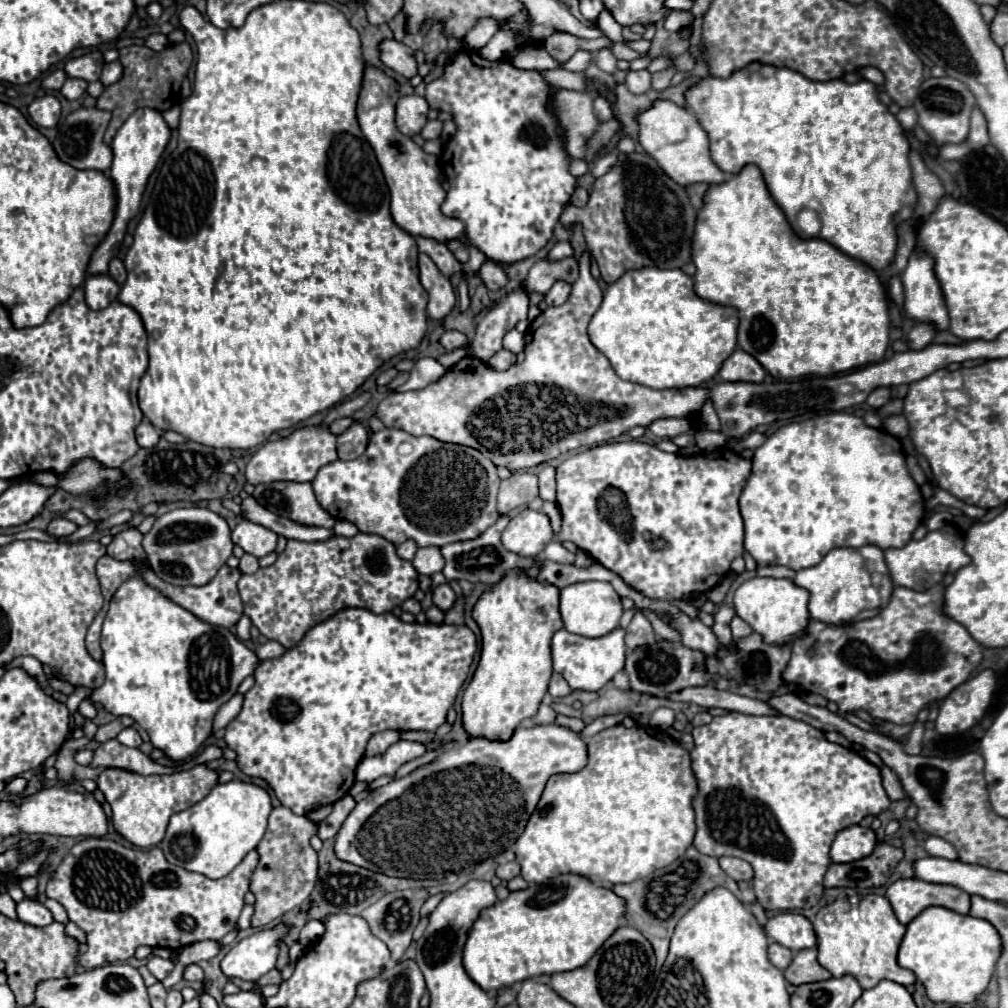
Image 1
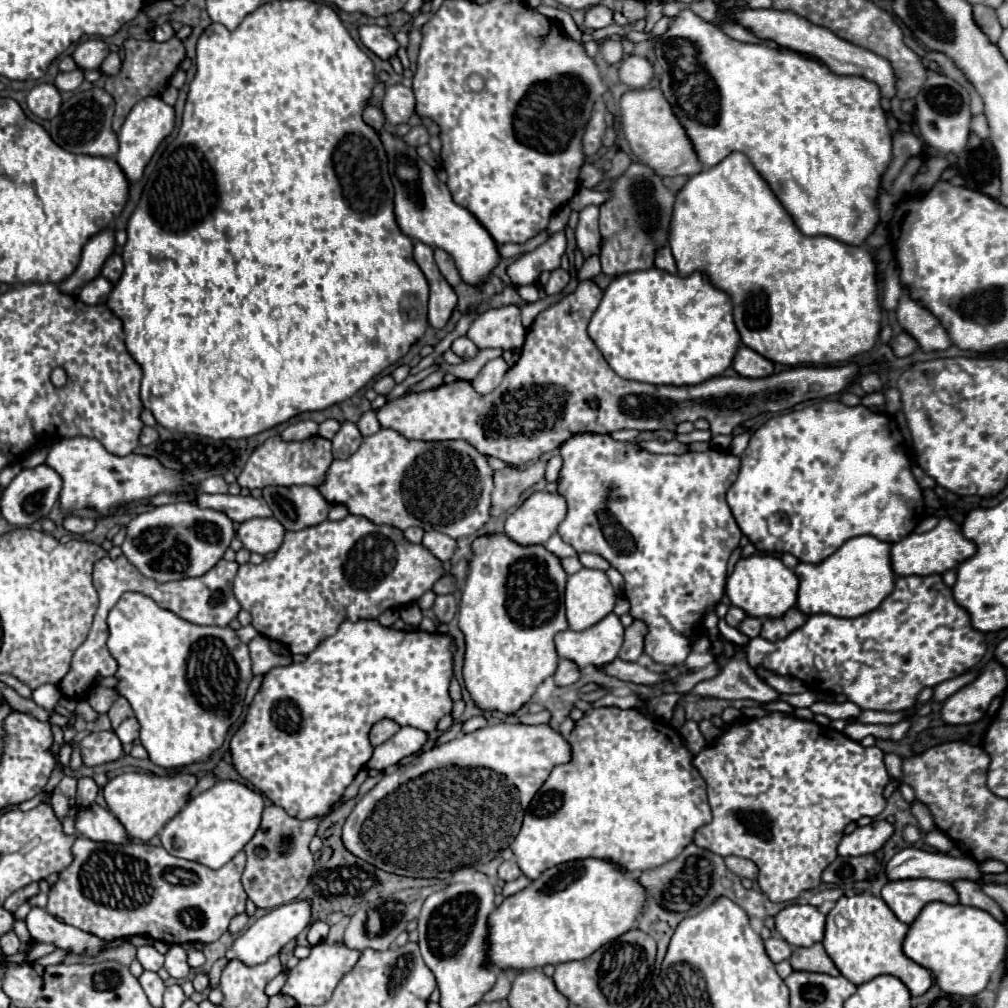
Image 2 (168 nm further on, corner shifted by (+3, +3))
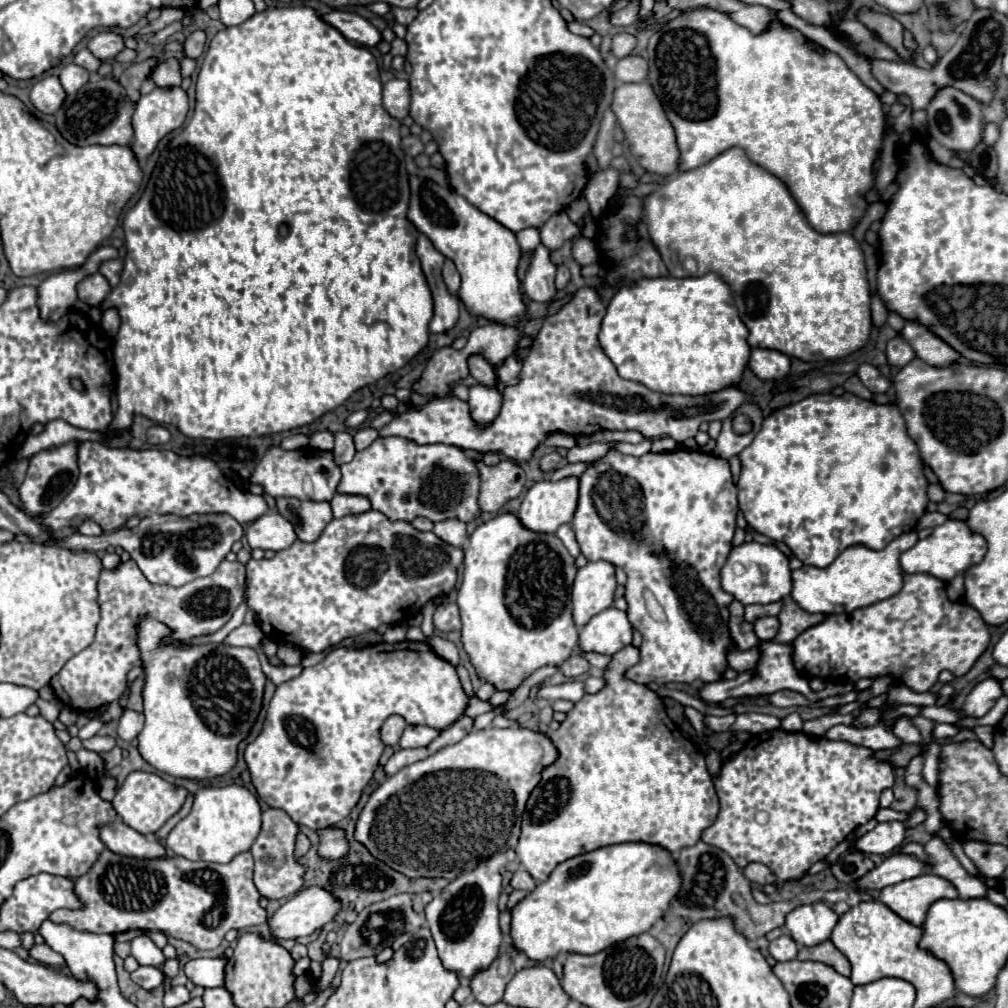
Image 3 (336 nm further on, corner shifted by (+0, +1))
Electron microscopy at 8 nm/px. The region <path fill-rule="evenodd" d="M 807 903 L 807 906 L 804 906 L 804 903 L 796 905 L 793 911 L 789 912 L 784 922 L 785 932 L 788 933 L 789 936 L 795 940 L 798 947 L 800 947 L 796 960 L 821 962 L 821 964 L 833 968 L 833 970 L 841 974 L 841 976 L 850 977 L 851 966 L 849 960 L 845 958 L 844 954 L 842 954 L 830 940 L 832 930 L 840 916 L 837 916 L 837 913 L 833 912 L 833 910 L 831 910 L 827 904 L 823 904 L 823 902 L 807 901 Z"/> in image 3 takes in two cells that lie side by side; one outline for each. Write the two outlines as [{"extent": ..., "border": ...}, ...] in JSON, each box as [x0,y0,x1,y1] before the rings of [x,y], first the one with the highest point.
[{"extent":[785,901,840,947],"border":[[[807,901],[796,905],[785,918],[785,932],[795,940],[798,947],[817,946],[830,939],[840,916],[823,902]]]},{"extent":[796,939,851,977],"border":[[[830,939],[817,946],[800,947],[796,960],[821,962],[821,964],[833,968],[841,976],[850,977],[851,975],[849,960],[833,945]]]}]

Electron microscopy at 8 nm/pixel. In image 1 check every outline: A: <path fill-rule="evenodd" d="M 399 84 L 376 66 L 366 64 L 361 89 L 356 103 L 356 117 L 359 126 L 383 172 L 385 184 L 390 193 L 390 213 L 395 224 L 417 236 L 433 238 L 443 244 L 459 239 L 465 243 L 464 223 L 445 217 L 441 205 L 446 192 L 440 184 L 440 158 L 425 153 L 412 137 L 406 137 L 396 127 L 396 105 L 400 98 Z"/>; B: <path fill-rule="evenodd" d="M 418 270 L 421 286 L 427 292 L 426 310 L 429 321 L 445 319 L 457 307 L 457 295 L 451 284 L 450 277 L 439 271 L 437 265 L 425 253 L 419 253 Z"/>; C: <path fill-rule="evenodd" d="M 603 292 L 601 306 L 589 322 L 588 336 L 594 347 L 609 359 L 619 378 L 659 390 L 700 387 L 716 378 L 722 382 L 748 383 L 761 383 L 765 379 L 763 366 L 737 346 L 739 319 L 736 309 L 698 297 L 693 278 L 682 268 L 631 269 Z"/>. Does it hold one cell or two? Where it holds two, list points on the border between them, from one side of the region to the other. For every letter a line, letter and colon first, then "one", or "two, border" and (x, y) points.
A: one
B: one
C: two, border (737, 348), (720, 364), (717, 377)

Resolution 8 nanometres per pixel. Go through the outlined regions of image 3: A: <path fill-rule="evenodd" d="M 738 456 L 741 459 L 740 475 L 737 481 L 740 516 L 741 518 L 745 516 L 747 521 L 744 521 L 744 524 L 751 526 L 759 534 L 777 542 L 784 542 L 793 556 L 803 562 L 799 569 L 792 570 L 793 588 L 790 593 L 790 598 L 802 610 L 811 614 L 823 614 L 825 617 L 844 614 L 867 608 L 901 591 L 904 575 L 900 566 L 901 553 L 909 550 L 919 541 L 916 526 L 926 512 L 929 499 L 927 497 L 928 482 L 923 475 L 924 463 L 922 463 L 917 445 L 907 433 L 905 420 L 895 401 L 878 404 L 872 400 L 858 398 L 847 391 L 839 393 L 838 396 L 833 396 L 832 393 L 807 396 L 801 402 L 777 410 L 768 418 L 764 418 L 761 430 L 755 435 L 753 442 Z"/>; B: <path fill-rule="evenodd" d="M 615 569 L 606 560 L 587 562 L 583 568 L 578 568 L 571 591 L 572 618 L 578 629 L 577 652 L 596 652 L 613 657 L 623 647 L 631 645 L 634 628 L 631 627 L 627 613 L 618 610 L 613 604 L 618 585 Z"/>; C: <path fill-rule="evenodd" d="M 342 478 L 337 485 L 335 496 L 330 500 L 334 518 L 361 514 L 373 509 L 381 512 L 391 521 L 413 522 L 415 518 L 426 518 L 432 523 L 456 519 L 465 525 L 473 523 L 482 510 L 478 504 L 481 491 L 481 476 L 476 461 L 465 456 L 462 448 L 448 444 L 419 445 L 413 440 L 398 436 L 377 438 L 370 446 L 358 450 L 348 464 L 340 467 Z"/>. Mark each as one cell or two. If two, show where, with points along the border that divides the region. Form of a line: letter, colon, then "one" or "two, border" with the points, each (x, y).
A: two, border (915, 531), (904, 532), (881, 549), (860, 543), (850, 545), (825, 567), (803, 565)
B: two, border (613, 605), (593, 615), (578, 629)
C: two, border (336, 493), (362, 495), (369, 502), (371, 508)

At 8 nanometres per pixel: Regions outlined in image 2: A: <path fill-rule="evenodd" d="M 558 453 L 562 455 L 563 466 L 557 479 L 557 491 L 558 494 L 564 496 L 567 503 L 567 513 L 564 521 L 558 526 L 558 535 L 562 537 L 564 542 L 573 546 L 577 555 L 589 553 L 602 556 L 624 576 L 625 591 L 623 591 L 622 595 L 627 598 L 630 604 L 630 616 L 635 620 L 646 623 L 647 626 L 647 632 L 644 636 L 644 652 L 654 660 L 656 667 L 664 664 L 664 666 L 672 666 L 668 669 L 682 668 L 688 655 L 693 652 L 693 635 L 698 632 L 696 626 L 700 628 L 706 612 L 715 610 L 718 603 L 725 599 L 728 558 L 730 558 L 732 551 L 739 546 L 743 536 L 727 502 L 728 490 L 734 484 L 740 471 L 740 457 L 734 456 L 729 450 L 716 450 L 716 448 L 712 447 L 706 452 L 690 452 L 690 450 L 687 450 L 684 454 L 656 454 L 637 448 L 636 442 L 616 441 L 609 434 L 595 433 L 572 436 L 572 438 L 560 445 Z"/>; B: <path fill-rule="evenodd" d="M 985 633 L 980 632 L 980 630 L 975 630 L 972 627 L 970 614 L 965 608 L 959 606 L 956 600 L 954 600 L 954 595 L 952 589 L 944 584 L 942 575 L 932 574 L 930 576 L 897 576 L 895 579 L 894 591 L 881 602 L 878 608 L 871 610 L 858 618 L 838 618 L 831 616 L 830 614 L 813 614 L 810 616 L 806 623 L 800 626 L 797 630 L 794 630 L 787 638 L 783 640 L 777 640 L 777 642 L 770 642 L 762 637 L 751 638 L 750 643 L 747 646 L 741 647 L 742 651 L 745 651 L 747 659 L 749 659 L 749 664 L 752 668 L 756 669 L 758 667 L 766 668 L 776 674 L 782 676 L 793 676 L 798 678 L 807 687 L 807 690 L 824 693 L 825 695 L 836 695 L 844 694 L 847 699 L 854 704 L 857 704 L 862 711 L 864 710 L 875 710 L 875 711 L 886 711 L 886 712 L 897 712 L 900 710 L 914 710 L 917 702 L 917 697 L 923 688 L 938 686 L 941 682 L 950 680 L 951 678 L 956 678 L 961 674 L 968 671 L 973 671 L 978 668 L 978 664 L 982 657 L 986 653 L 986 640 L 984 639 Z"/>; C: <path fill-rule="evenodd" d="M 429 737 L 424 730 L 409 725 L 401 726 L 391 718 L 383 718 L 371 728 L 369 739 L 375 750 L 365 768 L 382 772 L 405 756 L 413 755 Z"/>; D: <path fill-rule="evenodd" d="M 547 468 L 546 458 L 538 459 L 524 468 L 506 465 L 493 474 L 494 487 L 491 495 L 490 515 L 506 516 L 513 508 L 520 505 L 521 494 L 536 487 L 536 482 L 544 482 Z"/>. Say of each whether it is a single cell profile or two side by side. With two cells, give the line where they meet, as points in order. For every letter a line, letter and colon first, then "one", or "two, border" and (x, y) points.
A: one
B: one
C: two, border (401, 726), (397, 732), (375, 747)
D: one

